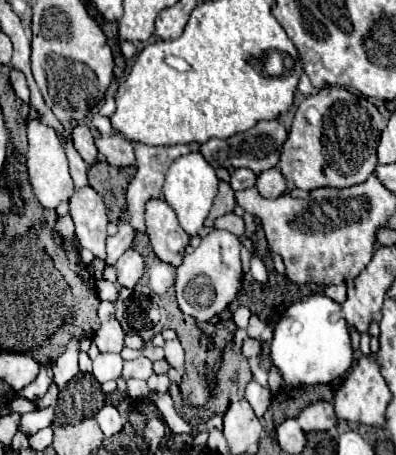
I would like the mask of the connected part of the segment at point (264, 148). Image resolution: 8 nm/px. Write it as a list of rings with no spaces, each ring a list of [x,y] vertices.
[[[267,120],[267,122],[257,122],[251,130],[239,132],[227,140],[211,138],[199,146],[199,152],[203,154],[203,158],[207,158],[207,162],[215,170],[217,168],[251,168],[255,174],[261,174],[263,170],[277,166],[285,140],[287,140],[287,128],[279,120]]]

